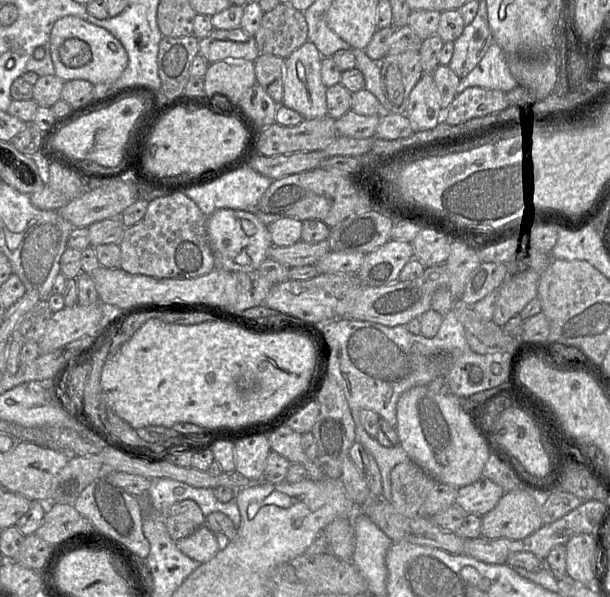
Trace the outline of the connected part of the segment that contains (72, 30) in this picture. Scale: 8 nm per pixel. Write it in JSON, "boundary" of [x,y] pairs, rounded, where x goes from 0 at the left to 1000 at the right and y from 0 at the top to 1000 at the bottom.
{"boundary":[[[125,27],[90,37],[79,69],[90,126],[100,134],[141,134],[149,141],[189,139],[210,107],[210,90],[179,52]]]}

